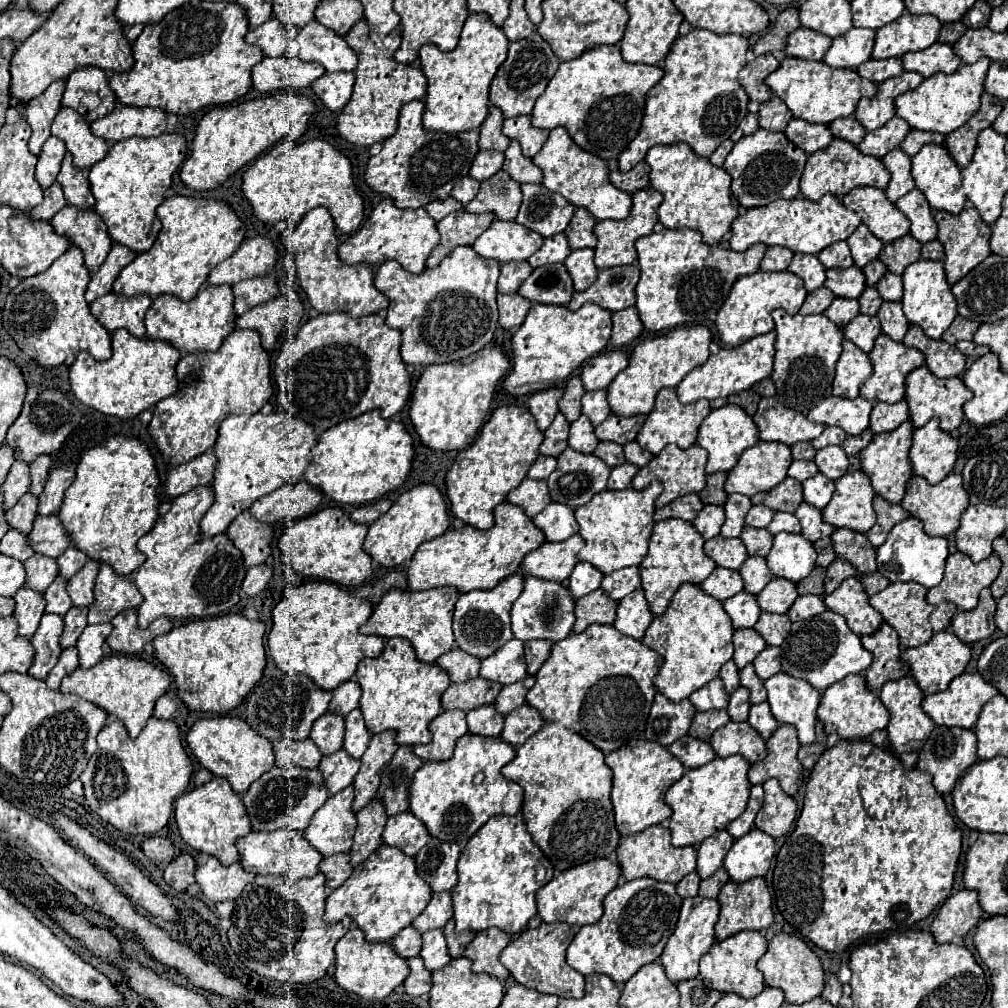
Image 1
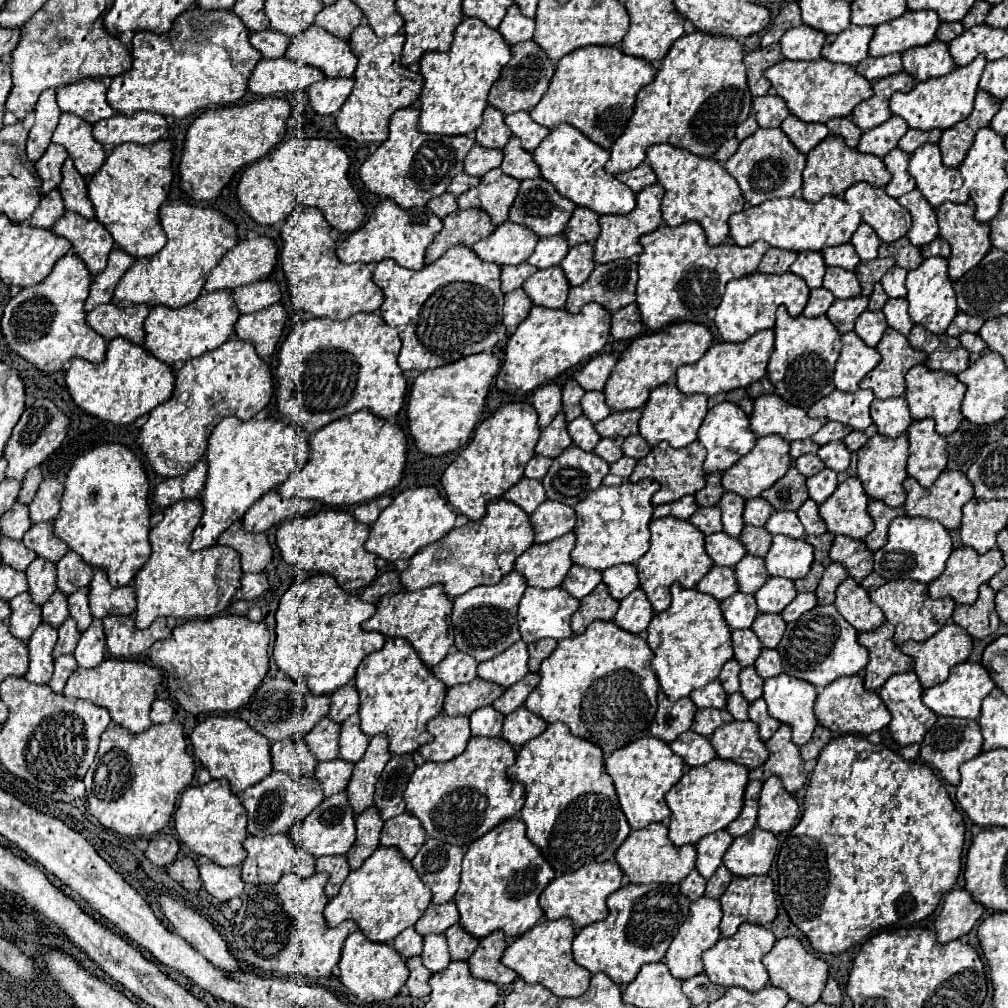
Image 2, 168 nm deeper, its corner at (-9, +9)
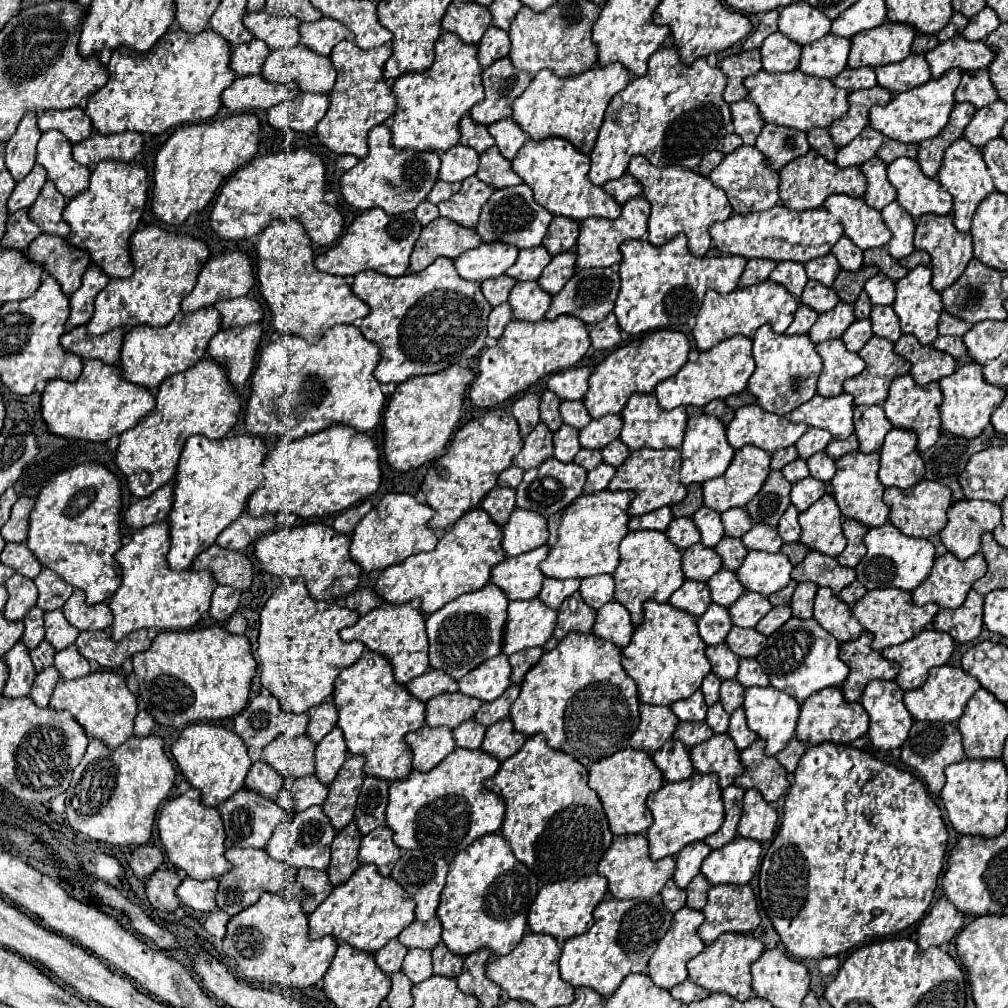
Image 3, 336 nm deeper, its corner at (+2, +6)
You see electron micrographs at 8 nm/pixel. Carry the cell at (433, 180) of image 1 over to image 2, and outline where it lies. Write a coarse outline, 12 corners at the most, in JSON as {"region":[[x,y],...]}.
{"region":[[420,109],[392,115],[364,185],[400,207],[446,193],[472,135],[418,129]]}

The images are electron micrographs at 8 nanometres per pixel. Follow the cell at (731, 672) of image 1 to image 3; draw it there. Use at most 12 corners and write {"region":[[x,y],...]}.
{"region":[[705,676],[701,692],[707,706],[719,702],[721,680]]}

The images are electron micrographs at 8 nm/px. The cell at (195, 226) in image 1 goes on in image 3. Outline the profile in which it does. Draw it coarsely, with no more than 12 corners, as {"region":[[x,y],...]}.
{"region":[[143,226],[135,272],[97,294],[87,336],[169,324],[209,248]]}

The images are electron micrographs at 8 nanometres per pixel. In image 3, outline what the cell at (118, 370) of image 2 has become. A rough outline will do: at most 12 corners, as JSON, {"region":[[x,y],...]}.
{"region":[[87,360],[73,384],[47,382],[53,436],[105,442],[153,408],[117,366]]}

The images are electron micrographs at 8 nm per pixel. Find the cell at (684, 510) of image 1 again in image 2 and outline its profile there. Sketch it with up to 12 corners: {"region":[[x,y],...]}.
{"region":[[694,495],[654,509],[654,517],[690,519],[698,509]]}

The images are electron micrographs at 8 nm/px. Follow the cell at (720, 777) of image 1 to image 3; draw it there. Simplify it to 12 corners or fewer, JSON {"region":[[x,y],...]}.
{"region":[[697,772],[649,794],[651,860],[723,824],[717,780]]}

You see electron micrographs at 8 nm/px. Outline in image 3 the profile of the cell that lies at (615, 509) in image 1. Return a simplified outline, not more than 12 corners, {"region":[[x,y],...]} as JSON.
{"region":[[633,492],[583,494],[547,518],[547,578],[613,574]]}

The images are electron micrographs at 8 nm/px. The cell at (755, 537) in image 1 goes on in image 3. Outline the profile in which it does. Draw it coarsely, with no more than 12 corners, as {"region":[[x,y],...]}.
{"region":[[725,536],[713,550],[721,568],[735,572],[747,556],[739,538]]}

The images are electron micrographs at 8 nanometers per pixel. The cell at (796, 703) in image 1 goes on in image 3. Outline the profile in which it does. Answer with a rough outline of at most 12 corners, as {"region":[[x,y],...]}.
{"region":[[747,688],[747,726],[775,756],[795,736],[797,700]]}

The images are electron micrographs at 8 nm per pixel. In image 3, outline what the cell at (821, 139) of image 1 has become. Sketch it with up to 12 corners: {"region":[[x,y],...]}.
{"region":[[761,128],[755,148],[773,170],[809,152],[805,132]]}

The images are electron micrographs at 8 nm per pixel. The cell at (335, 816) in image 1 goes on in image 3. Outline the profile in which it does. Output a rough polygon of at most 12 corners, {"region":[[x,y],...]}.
{"region":[[321,806],[275,828],[265,850],[299,868],[329,866],[335,830]]}

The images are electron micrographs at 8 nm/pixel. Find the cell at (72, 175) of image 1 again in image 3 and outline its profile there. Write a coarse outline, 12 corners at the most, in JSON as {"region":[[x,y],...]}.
{"region":[[47,182],[29,208],[43,234],[65,238],[65,198]]}

